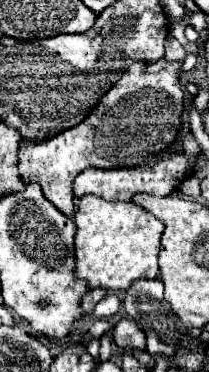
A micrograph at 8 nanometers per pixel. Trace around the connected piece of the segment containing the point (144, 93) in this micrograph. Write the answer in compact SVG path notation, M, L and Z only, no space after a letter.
M161 59L157 63L133 63L123 77L107 91L101 103L69 131L61 131L45 143L25 143L19 147L19 173L25 183L37 179L43 195L67 217L73 217L73 179L89 169L147 167L173 151L181 133L185 109L185 89L181 83L183 61Z

